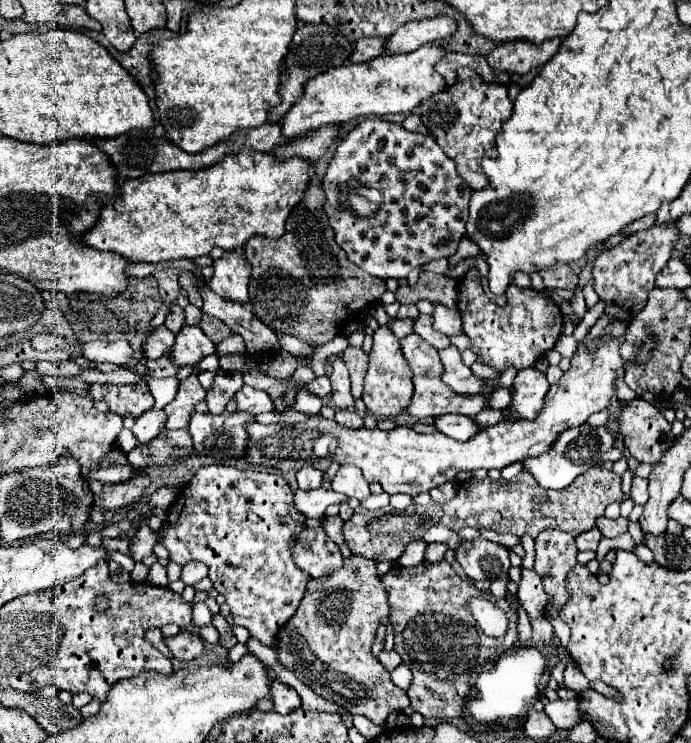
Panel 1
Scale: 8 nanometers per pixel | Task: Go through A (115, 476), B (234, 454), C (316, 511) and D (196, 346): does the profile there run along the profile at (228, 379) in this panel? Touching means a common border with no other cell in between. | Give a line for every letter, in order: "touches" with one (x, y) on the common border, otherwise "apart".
A: apart
B: touches (215, 414)
C: apart
D: apart

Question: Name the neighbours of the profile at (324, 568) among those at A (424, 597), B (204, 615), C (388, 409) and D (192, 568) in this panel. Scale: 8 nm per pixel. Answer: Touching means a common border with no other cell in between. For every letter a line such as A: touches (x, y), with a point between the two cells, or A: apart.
A: apart
B: apart
C: apart
D: apart

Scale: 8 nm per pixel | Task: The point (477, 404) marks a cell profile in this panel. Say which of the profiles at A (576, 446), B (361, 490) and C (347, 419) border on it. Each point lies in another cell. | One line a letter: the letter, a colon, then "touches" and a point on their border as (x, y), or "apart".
A: apart
B: apart
C: apart

